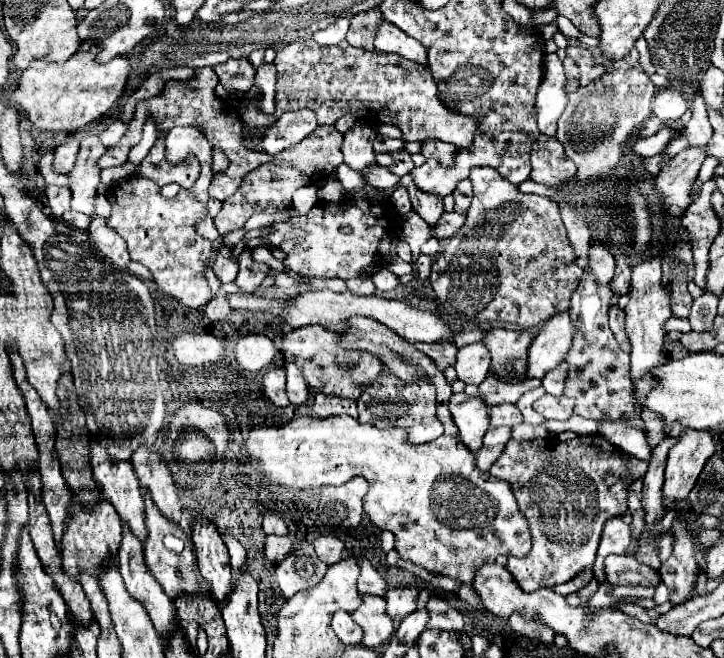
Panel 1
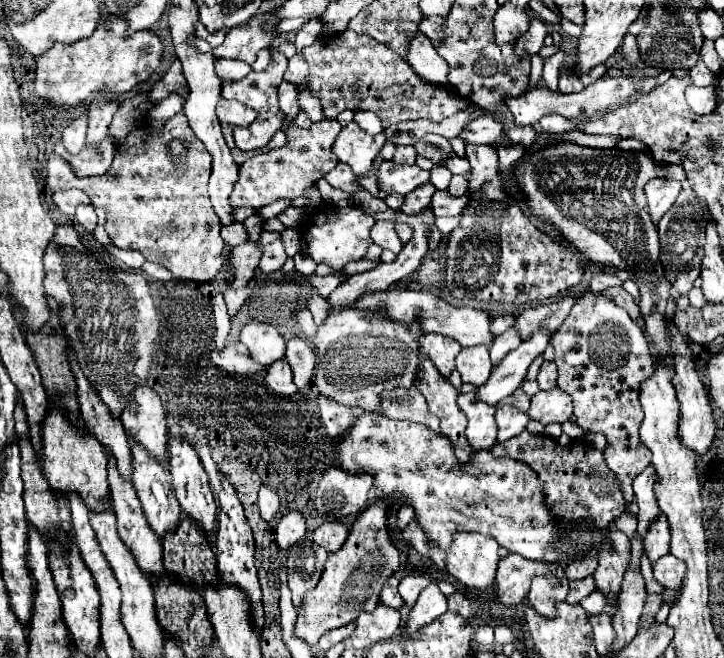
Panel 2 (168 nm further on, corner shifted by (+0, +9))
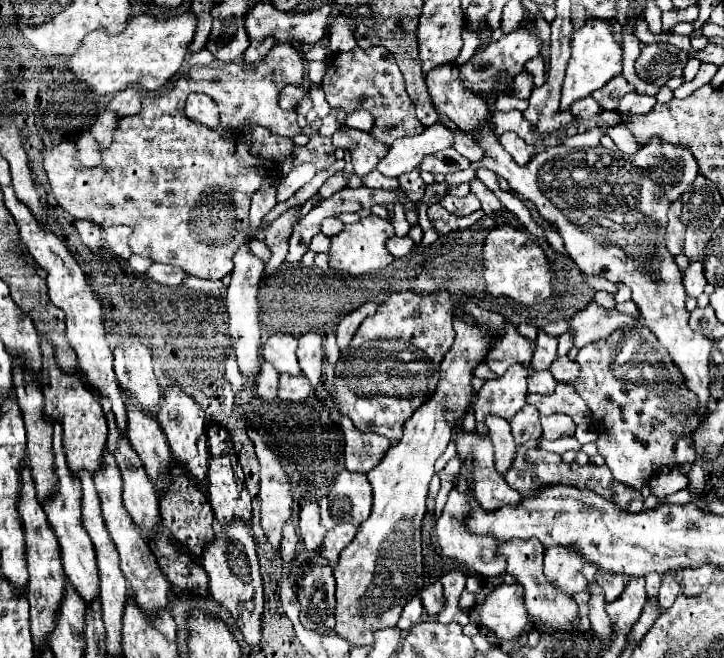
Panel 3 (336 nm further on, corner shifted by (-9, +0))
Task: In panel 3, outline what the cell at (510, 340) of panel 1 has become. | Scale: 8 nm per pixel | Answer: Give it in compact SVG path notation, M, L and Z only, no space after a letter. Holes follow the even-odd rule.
M591 302L587 308L579 310L571 318L571 330L575 330L575 346L581 348L593 340L609 338L615 330L625 326L635 326L635 318L613 310L605 310L597 302Z

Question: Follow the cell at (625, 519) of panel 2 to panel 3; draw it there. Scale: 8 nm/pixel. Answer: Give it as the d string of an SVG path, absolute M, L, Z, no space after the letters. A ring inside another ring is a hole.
M643 324L617 330L607 340L597 340L583 346L577 354L577 362L581 366L581 374L569 384L591 408L597 428L599 454L605 458L617 480L641 490L643 482L647 482L661 466L695 462L695 450L691 448L693 432L701 424L701 418L697 418L697 396L687 390L685 378L681 378L677 366L673 368L669 352L657 342L657 338L653 338L651 330L647 330Z

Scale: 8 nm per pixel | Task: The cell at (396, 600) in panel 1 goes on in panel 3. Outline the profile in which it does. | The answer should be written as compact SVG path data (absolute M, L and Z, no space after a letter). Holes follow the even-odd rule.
M436 579L433 584L429 584L425 590L421 590L421 600L423 600L423 608L425 608L431 616L437 616L437 614L445 608L443 586L439 579Z

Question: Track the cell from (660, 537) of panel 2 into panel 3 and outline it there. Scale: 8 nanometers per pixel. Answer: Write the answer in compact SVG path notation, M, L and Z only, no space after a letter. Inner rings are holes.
M675 572L663 574L661 590L659 590L659 594L657 594L657 598L659 598L659 606L661 606L663 610L667 610L667 608L675 602L679 590L681 590L681 588L679 588L679 584L675 582Z

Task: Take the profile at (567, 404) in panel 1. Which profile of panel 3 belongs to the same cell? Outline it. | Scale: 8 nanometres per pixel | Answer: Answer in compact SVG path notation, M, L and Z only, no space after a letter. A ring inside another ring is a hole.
M551 414L541 418L543 424L543 436L547 440L557 440L563 436L573 436L575 434L575 424L569 416L565 414Z

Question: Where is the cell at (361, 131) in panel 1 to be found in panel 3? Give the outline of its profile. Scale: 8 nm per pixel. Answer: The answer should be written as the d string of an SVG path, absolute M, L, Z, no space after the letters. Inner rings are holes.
M341 128L333 134L333 144L337 148L345 148L351 152L351 164L355 168L355 174L361 178L375 170L377 162L385 156L389 150L385 144L371 138L367 132L353 130L353 128Z

